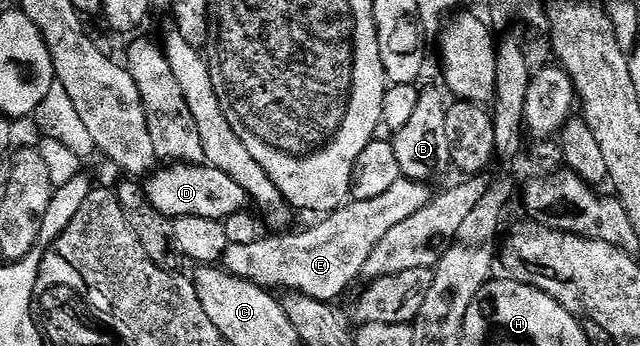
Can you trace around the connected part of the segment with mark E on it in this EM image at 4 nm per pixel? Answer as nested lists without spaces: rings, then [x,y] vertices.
[[[400,177],[395,184],[382,193],[382,196],[361,202],[349,201],[340,209],[333,210],[327,216],[316,220],[316,223],[309,230],[300,230],[297,234],[272,232],[254,240],[254,244],[229,246],[222,259],[223,269],[250,284],[262,286],[269,292],[279,291],[278,288],[281,286],[281,291],[284,292],[305,294],[306,296],[314,296],[314,300],[335,303],[336,298],[342,297],[347,292],[348,286],[354,285],[356,278],[361,277],[363,264],[369,259],[370,252],[381,243],[382,236],[385,236],[390,228],[401,224],[402,220],[407,220],[414,213],[426,208],[428,202],[434,197],[432,188],[427,182],[416,182],[413,179]]]

